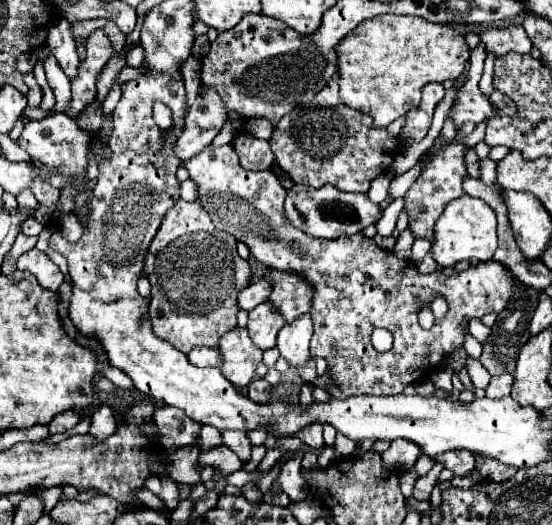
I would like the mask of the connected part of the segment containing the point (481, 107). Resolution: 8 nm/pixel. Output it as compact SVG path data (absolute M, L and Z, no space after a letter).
M479 44L473 52L471 52L471 58L469 58L469 72L467 72L467 82L463 84L463 88L459 90L457 94L457 100L455 100L455 106L451 110L451 118L455 120L455 126L459 128L461 124L465 122L483 122L485 118L493 118L497 114L497 106L491 104L491 100L481 94L479 90L479 78L481 78L481 68L483 68L483 58L485 58L485 52L483 52L483 46Z

